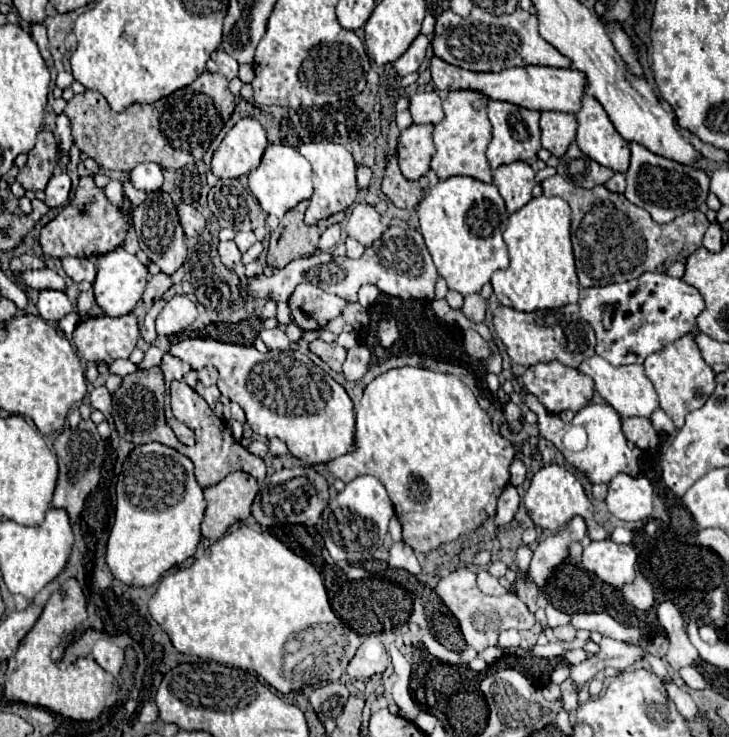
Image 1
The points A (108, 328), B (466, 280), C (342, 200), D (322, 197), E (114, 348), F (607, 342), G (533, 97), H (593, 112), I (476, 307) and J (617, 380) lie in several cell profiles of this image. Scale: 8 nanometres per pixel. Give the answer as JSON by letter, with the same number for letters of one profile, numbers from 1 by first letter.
{"A":1,"B":2,"C":3,"D":3,"E":1,"F":4,"G":5,"H":6,"I":7,"J":8}

